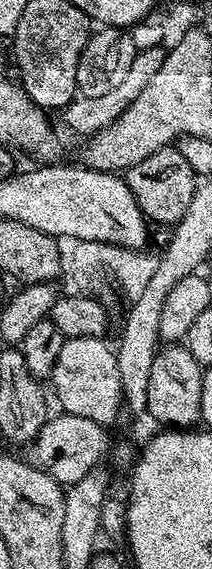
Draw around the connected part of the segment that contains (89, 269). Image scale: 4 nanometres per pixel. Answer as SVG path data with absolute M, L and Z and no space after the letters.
M57 236L57 249L60 252L62 274L61 282L66 283L65 294L83 295L87 292L86 285L94 285L102 271L106 271L128 297L129 302L134 302L141 297L149 280L154 277L158 265L157 256L148 255L146 251L138 249L113 246L110 243L98 241L84 241L72 237Z

